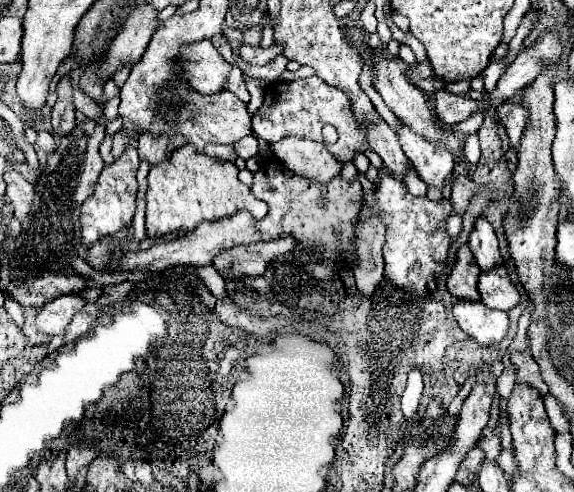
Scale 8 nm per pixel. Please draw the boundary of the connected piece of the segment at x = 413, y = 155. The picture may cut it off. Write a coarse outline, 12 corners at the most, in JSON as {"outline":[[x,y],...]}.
{"outline":[[405,124],[397,136],[423,182],[441,188],[455,158]]}

